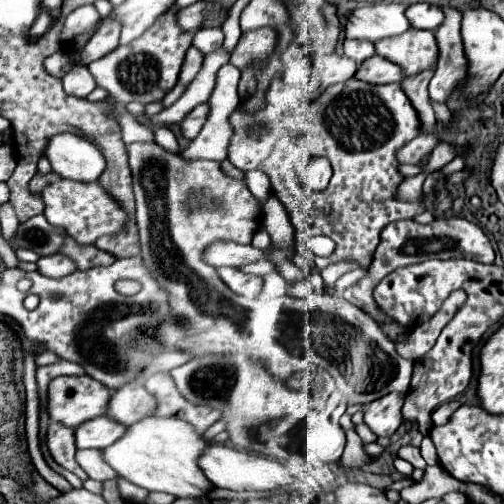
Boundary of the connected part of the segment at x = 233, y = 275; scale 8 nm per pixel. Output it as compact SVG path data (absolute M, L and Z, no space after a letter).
M219 267L217 273L233 293L243 297L255 297L263 287L263 279L259 275L249 275L235 267Z

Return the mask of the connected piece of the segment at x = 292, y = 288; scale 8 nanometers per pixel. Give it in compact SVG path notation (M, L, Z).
M301 279L301 281L293 283L293 285L289 285L289 287L287 287L287 293L289 293L289 295L293 295L293 297L307 299L307 297L311 297L311 295L313 295L313 287L311 287L311 283L309 283L307 279Z

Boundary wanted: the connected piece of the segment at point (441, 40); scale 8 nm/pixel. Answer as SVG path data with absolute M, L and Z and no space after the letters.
M445 7L445 23L435 31L439 45L439 65L429 83L429 97L445 103L453 93L453 87L465 77L465 51L459 35L461 13L453 7Z

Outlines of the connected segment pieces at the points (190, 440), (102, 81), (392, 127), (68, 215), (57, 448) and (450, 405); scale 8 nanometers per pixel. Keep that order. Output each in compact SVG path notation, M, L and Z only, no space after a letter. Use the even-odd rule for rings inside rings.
M147 417L131 425L127 433L107 449L103 449L105 461L127 481L147 489L163 491L175 497L199 499L213 489L213 483L205 477L197 459L203 455L207 441L197 435L195 427L177 417Z
M167 9L141 37L137 37L129 45L119 45L103 59L97 59L95 63L89 65L89 71L95 77L97 87L109 93L111 101L117 103L139 101L143 105L161 101L175 87L185 53L191 47L191 41L193 41L193 33L183 31L179 27L177 11Z
M359 79L327 87L313 103L313 113L317 111L323 115L323 125L327 127L325 135L329 135L327 153L333 165L331 187L321 193L307 191L297 177L291 175L291 167L281 165L281 149L263 163L263 171L271 179L275 197L289 213L295 227L297 251L303 257L313 261L319 269L339 261L355 261L361 269L367 269L373 261L379 233L385 223L413 219L429 209L425 195L415 203L397 199L397 189L405 179L399 173L397 151L423 133L421 119L399 83L371 85ZM315 235L329 235L337 243L331 257L315 257L307 247L307 239Z
M37 171L35 177L29 181L29 191L43 199L43 215L47 217L47 221L55 227L63 227L65 231L75 231L75 235L81 235L81 245L93 245L103 235L117 235L127 223L125 209L99 185L99 181L83 183L65 179L55 171L45 175Z
M51 423L49 433L47 433L47 447L51 451L51 457L67 471L75 473L79 479L87 479L87 473L79 467L75 461L75 431L61 425L61 423Z
M447 401L447 403L439 405L439 407L431 413L433 425L445 425L447 419L449 419L449 415L451 415L453 411L455 411L455 401Z

